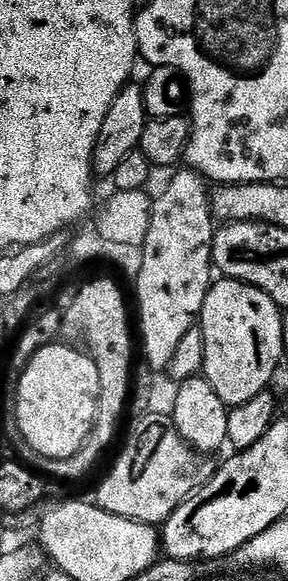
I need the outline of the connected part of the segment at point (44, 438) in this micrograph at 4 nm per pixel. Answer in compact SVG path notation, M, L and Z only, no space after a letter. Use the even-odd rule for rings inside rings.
M53 344L44 346L28 361L25 370L19 371L20 383L16 386L16 426L24 437L23 445L34 454L50 460L66 460L82 448L90 436L92 425L96 423L96 409L100 403L98 384L98 364L94 364L91 354L72 346Z

